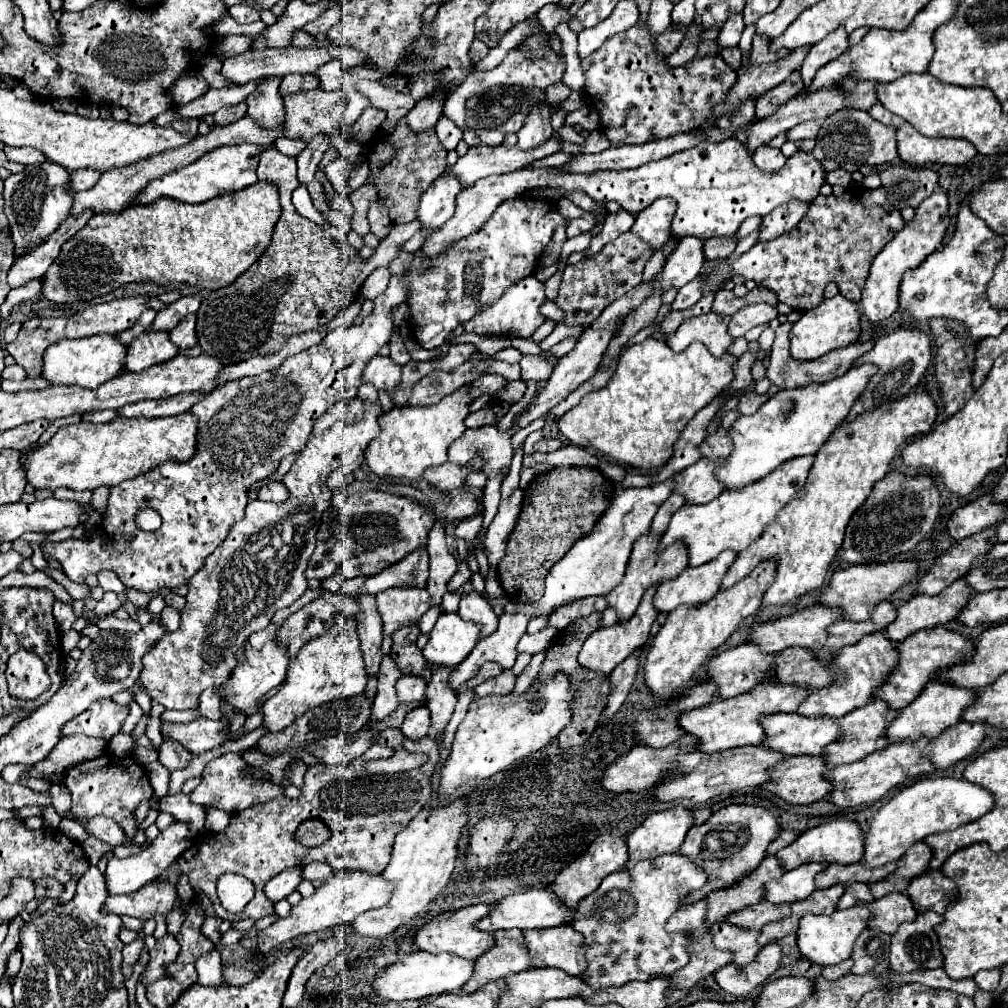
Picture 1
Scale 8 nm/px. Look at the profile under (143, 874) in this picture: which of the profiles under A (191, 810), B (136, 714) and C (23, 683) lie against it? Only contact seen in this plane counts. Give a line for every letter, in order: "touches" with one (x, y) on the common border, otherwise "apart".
A: touches (188, 827)
B: apart
C: apart

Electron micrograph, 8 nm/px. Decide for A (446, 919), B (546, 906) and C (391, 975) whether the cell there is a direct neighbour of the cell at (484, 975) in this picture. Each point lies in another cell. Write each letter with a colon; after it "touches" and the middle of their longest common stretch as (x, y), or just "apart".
A: touches (488, 948)
B: touches (507, 929)
C: touches (468, 978)

